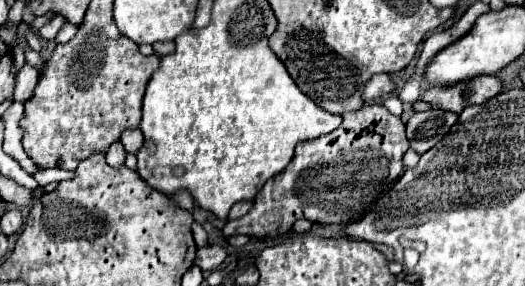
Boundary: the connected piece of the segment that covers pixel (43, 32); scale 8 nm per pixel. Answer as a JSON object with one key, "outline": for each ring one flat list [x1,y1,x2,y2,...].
{"outline":[[52,18,50,22,46,22,40,30,38,30,38,36,40,38,44,38,44,40,54,40,56,38,56,34,58,34,58,30,64,26,64,18]]}

